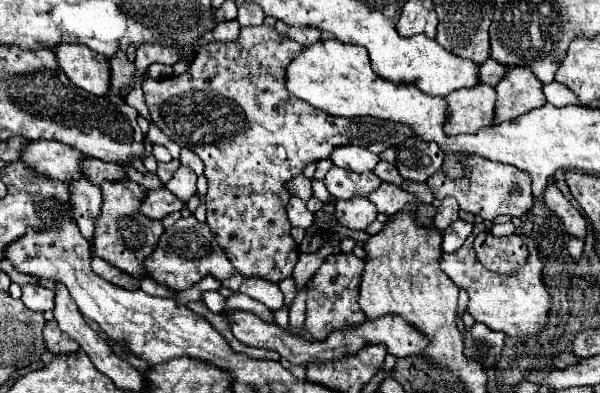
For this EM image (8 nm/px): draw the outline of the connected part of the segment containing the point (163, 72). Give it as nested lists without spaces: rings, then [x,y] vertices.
[[[152,64],[148,68],[148,76],[150,78],[166,78],[166,76],[172,76],[172,66],[166,66],[166,64]]]

